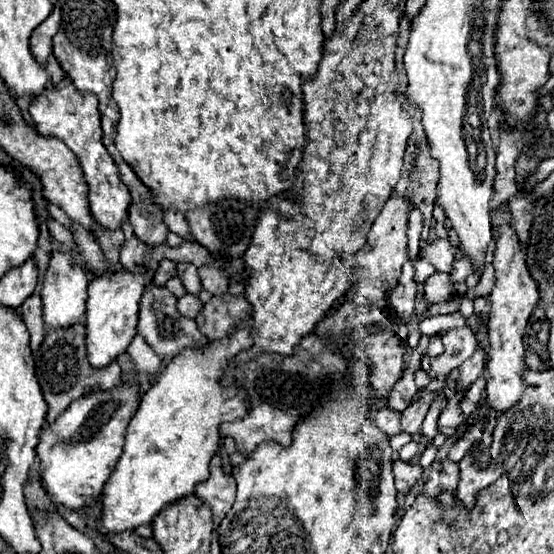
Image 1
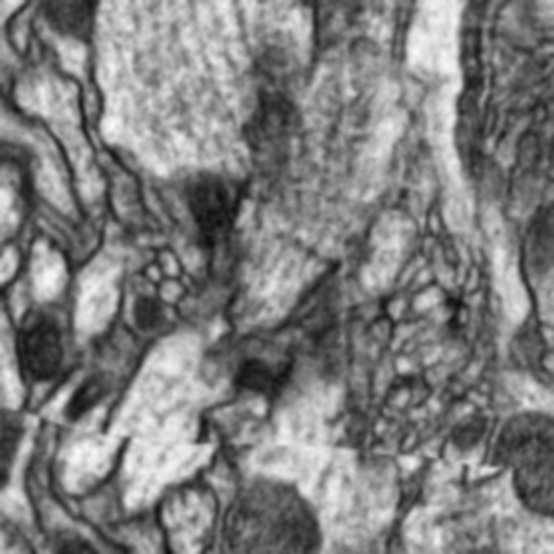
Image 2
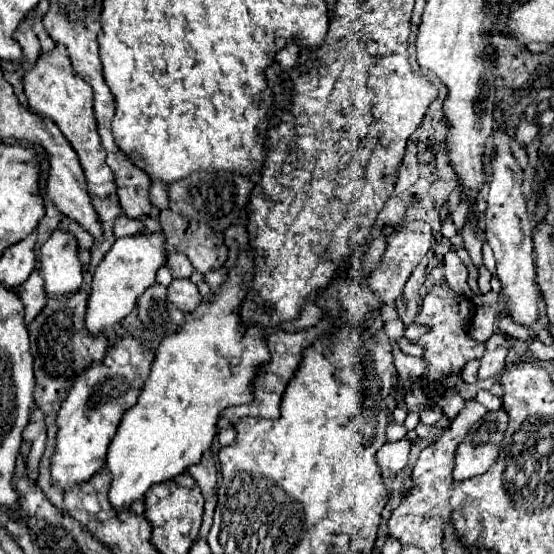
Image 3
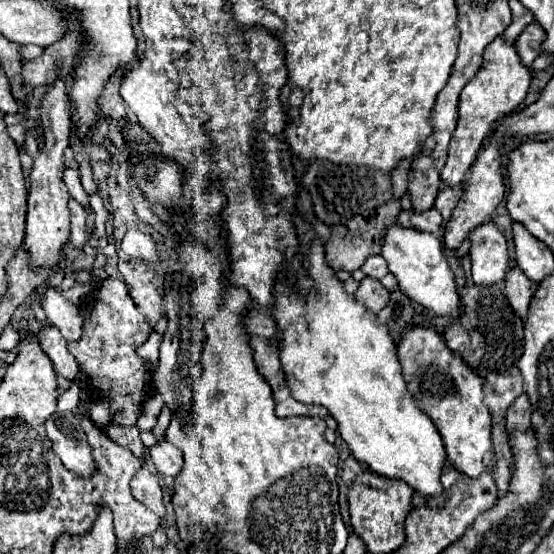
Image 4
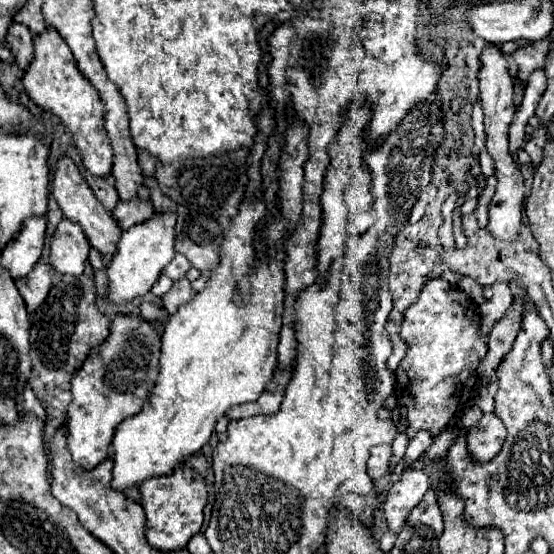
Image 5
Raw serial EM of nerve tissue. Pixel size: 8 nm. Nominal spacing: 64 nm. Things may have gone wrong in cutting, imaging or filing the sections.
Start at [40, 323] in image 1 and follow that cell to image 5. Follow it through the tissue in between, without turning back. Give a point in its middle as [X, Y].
[34, 287]

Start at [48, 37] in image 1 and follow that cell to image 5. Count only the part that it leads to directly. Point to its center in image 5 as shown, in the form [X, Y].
[20, 40]

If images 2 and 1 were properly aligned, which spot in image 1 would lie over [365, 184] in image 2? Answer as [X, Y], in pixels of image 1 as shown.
[370, 175]

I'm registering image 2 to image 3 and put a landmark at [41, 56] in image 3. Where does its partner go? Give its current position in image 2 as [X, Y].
[29, 54]

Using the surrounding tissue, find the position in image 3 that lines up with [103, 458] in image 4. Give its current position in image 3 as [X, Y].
[450, 458]

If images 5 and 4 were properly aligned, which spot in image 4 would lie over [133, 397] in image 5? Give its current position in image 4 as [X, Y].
[420, 397]

